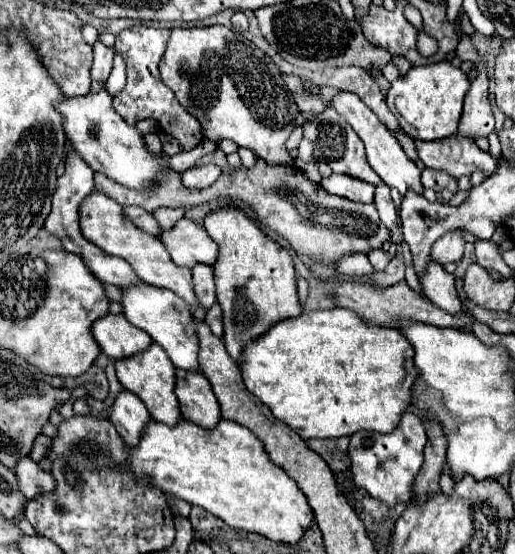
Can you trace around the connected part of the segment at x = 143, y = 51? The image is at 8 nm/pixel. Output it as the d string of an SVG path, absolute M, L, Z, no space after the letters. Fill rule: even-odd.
M144 25L124 29L116 36L114 48L124 57L127 82L124 91L113 98L113 105L130 125L136 125L140 119L154 119L166 133L172 133L184 149L194 149L204 141L200 121L176 101L174 93L160 81L158 73L158 63L166 51L168 37L170 29L154 29Z

